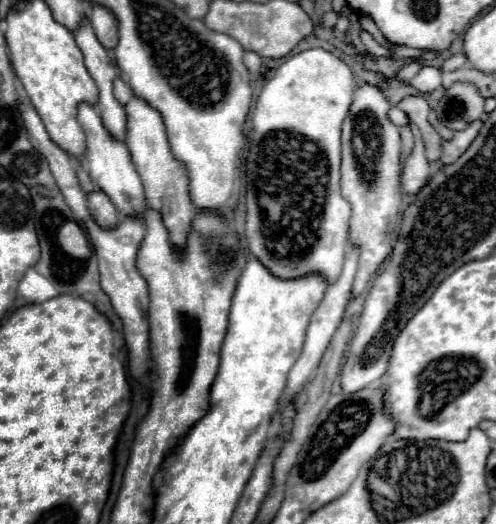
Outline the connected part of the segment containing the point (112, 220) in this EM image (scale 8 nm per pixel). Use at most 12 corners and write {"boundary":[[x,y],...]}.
{"boundary":[[100,191],[88,195],[88,211],[102,229],[120,223],[112,201]]}

